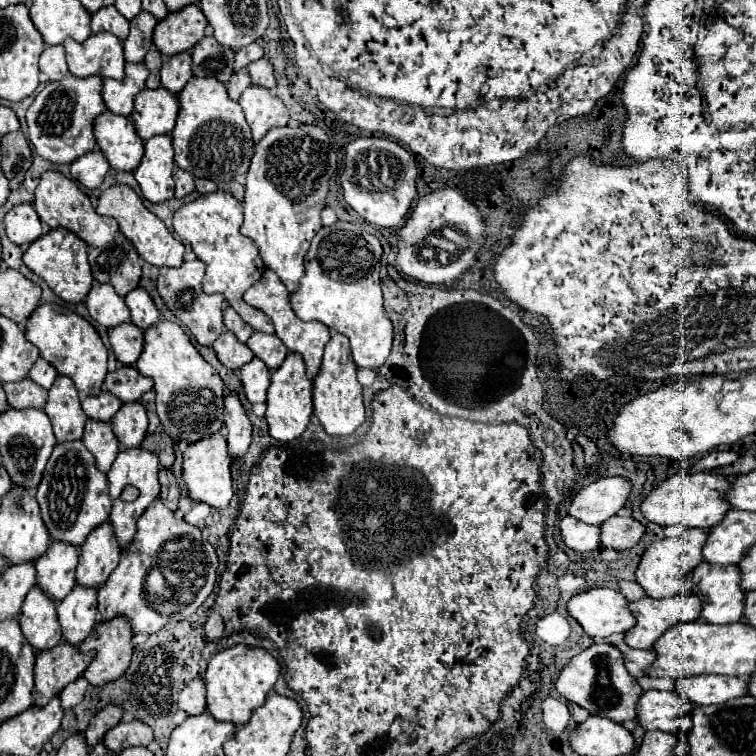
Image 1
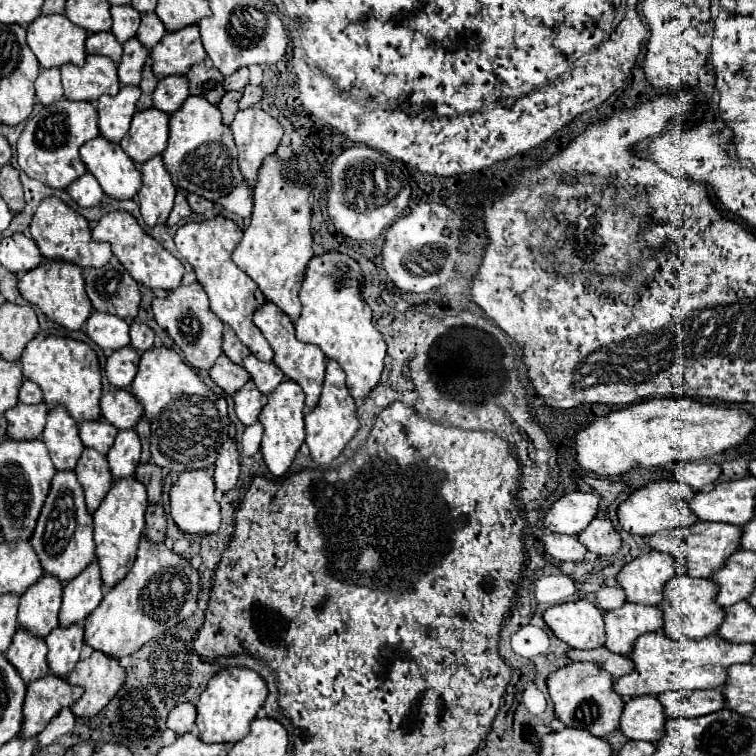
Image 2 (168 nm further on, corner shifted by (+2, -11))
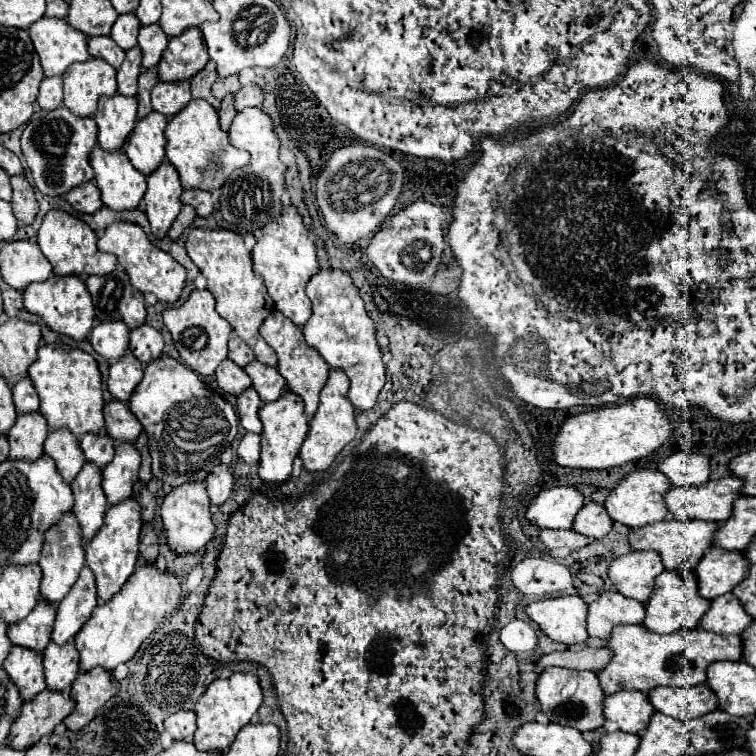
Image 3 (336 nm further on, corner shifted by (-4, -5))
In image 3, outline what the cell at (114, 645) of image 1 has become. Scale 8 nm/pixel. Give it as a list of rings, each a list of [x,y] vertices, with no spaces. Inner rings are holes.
[[[92,669],[88,673],[80,673],[70,689],[70,697],[76,701],[76,709],[72,715],[64,719],[66,729],[68,731],[82,729],[88,721],[92,721],[96,711],[116,693],[118,685],[114,685],[112,673],[104,669]]]

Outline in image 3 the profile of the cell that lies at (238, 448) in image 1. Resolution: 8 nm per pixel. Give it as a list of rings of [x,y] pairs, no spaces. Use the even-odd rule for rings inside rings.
[[[218,465],[218,469],[212,469],[212,473],[204,481],[210,497],[212,507],[220,507],[232,493],[232,473],[230,467]]]

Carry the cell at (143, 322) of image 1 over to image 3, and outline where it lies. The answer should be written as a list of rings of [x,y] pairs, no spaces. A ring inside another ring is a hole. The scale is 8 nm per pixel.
[[[140,325],[130,333],[130,351],[140,363],[148,365],[160,359],[162,349],[164,349],[164,339],[156,329],[148,325]]]

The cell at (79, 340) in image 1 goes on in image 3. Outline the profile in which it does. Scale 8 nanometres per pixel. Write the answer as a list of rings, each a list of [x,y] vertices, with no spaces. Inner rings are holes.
[[[44,345],[38,349],[38,359],[30,365],[28,377],[40,399],[40,413],[48,423],[48,431],[68,429],[74,437],[82,437],[86,433],[100,433],[104,427],[104,399],[102,399],[102,375],[98,371],[92,355],[70,349],[54,349],[54,345]]]

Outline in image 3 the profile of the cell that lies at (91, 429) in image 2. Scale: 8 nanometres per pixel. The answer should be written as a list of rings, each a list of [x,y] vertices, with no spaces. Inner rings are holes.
[[[100,433],[100,437],[84,435],[80,439],[80,449],[84,453],[86,463],[96,465],[98,469],[104,469],[114,457],[114,441],[108,441],[106,433]]]

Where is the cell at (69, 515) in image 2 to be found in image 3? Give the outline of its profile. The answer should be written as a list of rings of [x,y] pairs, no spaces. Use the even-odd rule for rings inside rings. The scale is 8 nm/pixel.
[[[68,513],[52,533],[48,533],[48,549],[44,549],[44,557],[40,559],[40,569],[42,569],[42,581],[40,581],[40,597],[48,603],[58,603],[76,583],[76,577],[80,569],[84,567],[84,549],[82,549],[82,537],[78,529],[76,517]]]

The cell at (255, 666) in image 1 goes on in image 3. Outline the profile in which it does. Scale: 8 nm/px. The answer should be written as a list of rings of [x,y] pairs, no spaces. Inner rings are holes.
[[[232,673],[226,679],[212,681],[212,685],[208,685],[208,689],[204,691],[204,695],[200,695],[194,707],[196,731],[192,743],[200,751],[226,751],[228,745],[232,743],[232,737],[236,737],[238,729],[252,721],[260,703],[262,689],[258,677],[252,673]]]

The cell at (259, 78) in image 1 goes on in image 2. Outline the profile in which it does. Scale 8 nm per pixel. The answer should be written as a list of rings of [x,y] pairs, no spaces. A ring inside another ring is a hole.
[[[246,85],[244,87],[244,95],[242,95],[242,101],[240,101],[240,109],[248,109],[248,107],[256,107],[260,101],[262,101],[262,87],[260,85]]]

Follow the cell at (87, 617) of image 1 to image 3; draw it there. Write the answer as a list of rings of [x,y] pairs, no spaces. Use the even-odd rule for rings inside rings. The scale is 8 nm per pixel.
[[[50,641],[48,649],[44,651],[44,679],[46,679],[46,689],[50,691],[66,691],[70,689],[72,681],[78,675],[78,653],[74,643],[70,641],[68,645],[56,645]]]

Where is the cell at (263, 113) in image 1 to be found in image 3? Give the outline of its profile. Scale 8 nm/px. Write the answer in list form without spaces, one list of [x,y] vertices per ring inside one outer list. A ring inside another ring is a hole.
[[[262,109],[240,111],[234,117],[228,135],[234,147],[250,153],[250,163],[242,169],[236,169],[222,185],[220,213],[222,219],[234,229],[242,229],[242,233],[254,233],[282,213],[286,165],[280,161],[280,141],[274,133],[272,119]]]

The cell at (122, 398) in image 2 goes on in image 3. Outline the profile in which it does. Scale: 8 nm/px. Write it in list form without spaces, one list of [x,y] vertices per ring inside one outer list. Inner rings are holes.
[[[120,401],[106,403],[104,417],[106,417],[106,435],[116,443],[134,443],[142,433],[140,423],[136,423],[136,417],[128,413],[126,403]]]

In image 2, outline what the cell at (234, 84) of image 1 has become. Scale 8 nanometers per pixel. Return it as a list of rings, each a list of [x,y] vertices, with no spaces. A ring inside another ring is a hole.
[[[226,91],[226,95],[224,95],[222,101],[218,103],[226,125],[230,125],[232,119],[234,119],[234,115],[238,113],[238,101],[240,101],[240,99],[242,99],[242,91]]]

